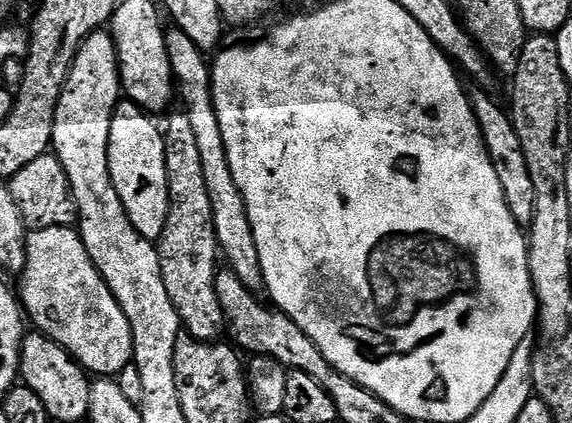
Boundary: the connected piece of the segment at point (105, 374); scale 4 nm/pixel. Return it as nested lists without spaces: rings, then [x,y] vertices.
[[[40,228],[31,231],[26,238],[26,259],[20,272],[21,276],[20,303],[29,323],[31,320],[34,323],[31,325],[37,331],[56,341],[87,373],[98,378],[114,378],[132,363],[132,326],[128,318],[124,318],[124,310],[120,310],[120,302],[116,302],[104,278],[100,278],[92,258],[88,258],[88,250],[74,228]]]

